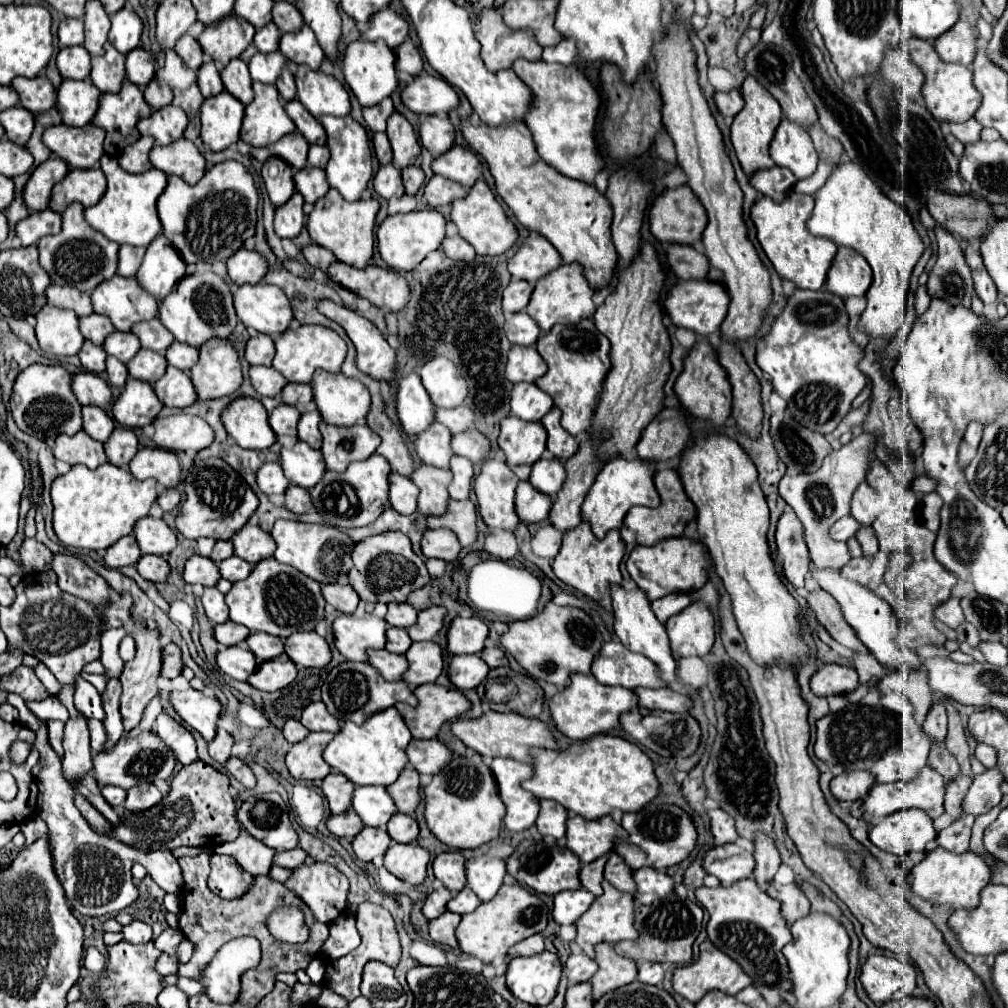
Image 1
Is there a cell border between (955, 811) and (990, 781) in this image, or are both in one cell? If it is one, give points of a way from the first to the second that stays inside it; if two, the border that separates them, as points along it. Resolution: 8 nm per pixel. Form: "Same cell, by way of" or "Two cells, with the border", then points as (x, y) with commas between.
Two cells, with the border (963, 816), (961, 804), (964, 800), (964, 797), (966, 796), (966, 793), (968, 792), (968, 789), (970, 788), (970, 785), (972, 784), (973, 776)

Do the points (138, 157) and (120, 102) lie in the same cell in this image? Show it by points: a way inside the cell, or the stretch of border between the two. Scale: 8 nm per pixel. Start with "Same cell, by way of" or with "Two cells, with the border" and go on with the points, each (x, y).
Two cells, with the border (118, 159), (122, 156), (124, 149), (138, 141), (138, 139), (140, 139), (141, 136)

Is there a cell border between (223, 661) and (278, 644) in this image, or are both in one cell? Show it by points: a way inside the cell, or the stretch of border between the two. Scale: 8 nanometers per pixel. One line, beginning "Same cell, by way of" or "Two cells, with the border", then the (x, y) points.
Two cells, with the border (244, 646), (247, 647), (250, 651), (252, 651), (252, 653), (254, 653), (259, 664)

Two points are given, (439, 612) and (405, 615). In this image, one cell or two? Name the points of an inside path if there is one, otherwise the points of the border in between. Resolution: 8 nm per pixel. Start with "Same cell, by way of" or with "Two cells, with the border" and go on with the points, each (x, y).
Two cells, with the border (407, 630), (410, 627), (412, 627), (414, 623), (416, 623), (417, 613)

